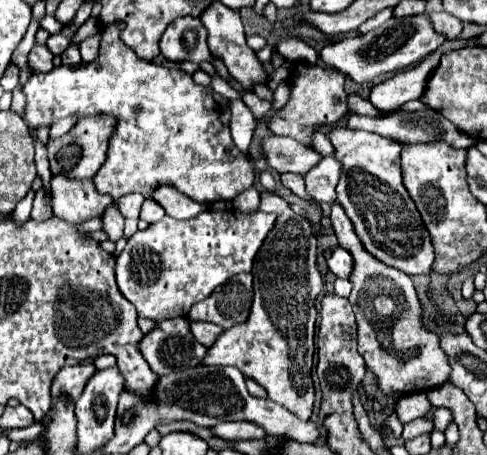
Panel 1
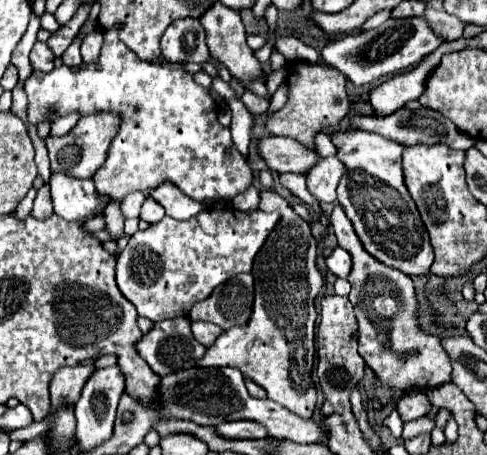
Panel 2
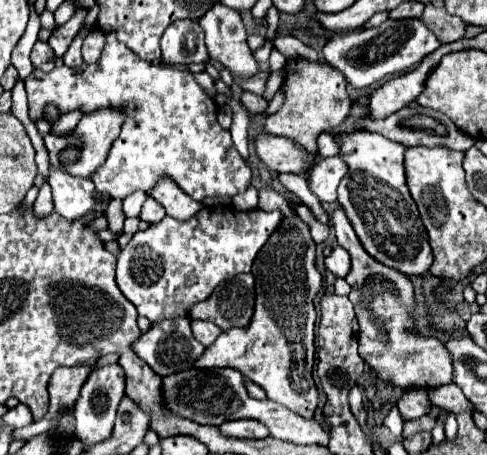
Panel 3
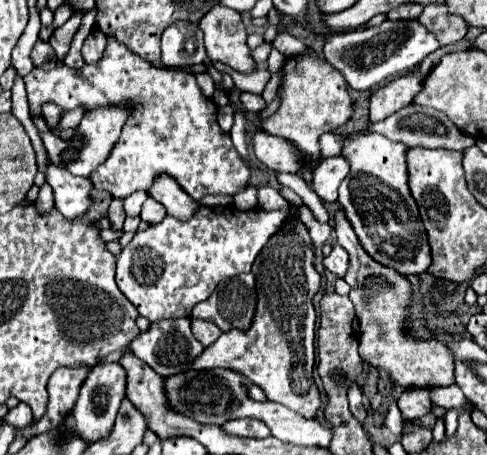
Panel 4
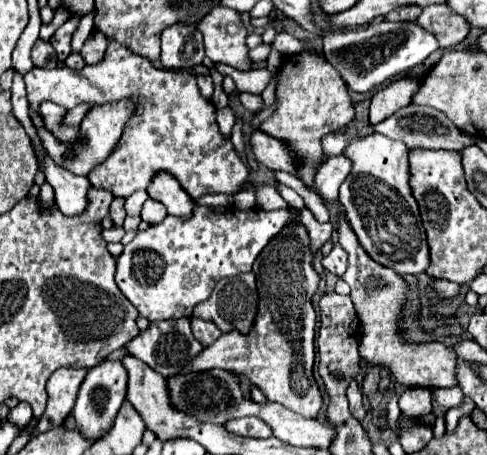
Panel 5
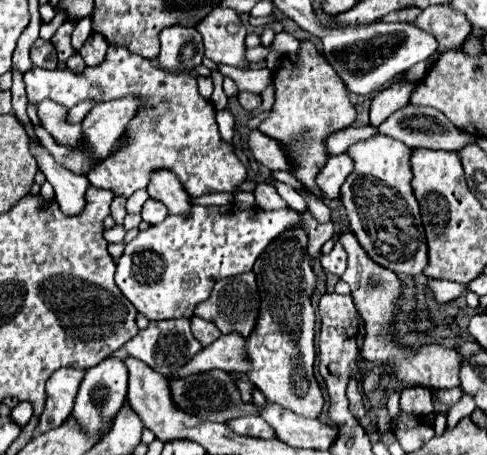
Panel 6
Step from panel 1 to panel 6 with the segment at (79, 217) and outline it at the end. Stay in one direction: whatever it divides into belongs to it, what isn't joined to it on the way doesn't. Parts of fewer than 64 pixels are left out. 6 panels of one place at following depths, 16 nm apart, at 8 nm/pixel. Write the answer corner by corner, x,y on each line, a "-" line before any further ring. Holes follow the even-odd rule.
30,142
32,154
38,162
38,168
46,174
46,180
54,186
56,192
56,204
66,216
76,216
86,206
86,190
90,186
86,176
78,176
60,164
54,162
54,158
48,154
46,148

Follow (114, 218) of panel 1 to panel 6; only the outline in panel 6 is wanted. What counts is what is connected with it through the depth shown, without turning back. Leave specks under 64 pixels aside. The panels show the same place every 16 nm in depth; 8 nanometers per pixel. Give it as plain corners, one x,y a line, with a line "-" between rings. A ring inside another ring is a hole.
116,196
116,198
114,198
114,202
112,202
112,206
110,206
110,216
114,218
114,222
116,222
118,226
122,224
122,220
124,220
124,216
126,216
124,202
126,202
126,198
124,198
124,196

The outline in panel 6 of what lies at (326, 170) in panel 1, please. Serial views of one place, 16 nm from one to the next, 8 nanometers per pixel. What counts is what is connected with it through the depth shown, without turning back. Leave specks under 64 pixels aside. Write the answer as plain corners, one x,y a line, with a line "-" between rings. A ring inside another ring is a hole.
346,154
330,156
326,164
316,174
316,186
322,192
324,200
336,200
344,178
352,172
352,160

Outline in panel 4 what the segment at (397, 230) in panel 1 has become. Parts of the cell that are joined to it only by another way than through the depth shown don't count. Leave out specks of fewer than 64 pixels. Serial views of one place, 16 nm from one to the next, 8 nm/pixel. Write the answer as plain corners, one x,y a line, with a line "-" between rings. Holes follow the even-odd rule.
358,132
344,138
342,154
350,164
350,174
338,188
338,202
346,212
360,244
380,264
394,268
404,276
420,276
428,272
432,252
424,232
418,206
408,190
406,146
386,136

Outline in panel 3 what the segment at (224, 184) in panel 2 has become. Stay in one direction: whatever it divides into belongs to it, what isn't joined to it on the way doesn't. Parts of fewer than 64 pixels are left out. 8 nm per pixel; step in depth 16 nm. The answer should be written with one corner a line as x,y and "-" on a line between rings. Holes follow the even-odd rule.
106,32
104,36
106,36
106,44
104,44
100,60
94,66
82,66
82,68
56,66
50,72
34,70
26,78
24,84
26,84
26,94
28,94
30,120
34,124
38,120
48,120
44,110
50,104
60,110
58,116
64,116
74,110
80,110
82,114
92,114
96,110
122,112
124,122
120,128
120,136
112,142
106,162
96,170
96,174
92,174
92,182
96,184
96,190
108,194
110,198
124,198
136,190
149,194
155,184
164,177
174,180
182,192
186,192
190,198
198,202
202,202
208,196
232,198
244,192
252,182
252,170
234,148
230,130
224,130
218,124
216,120
218,106
214,98
206,94
206,90
198,86
192,74
184,70
182,66
144,62
116,38
116,32

